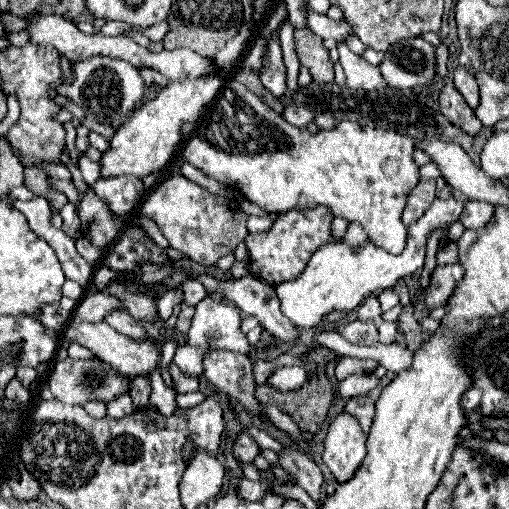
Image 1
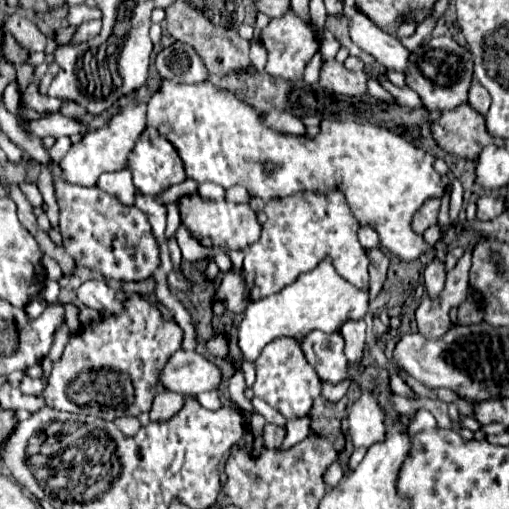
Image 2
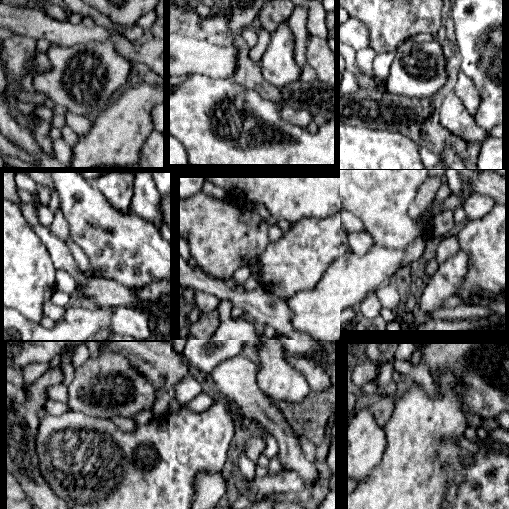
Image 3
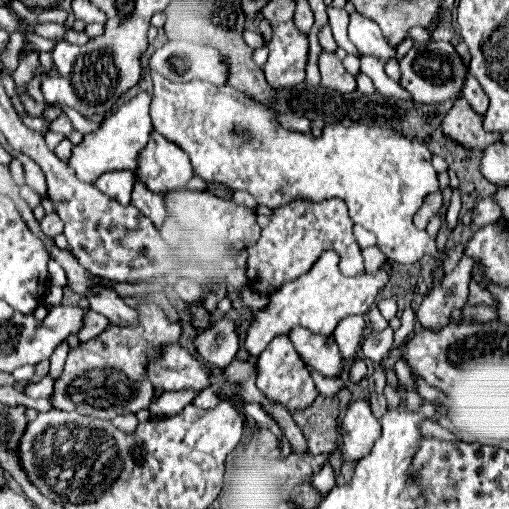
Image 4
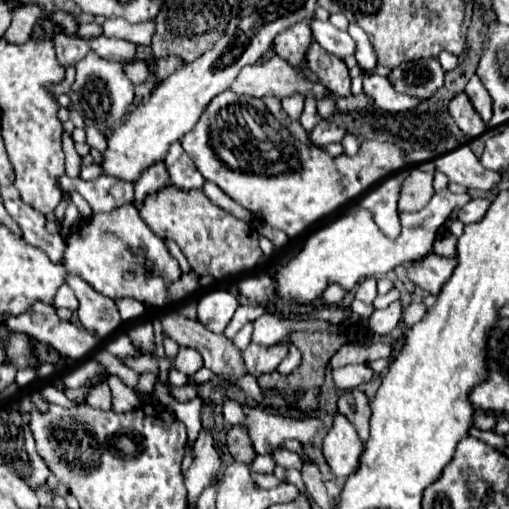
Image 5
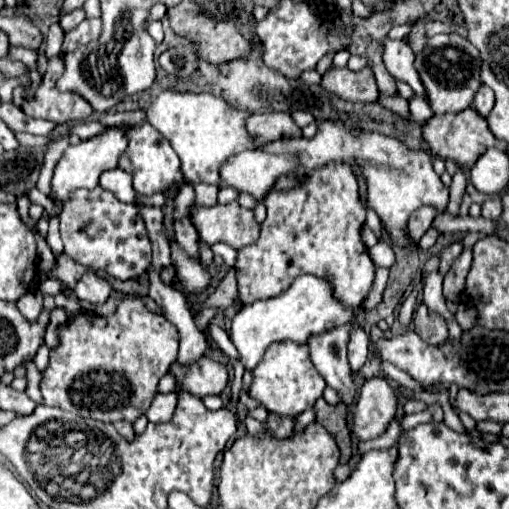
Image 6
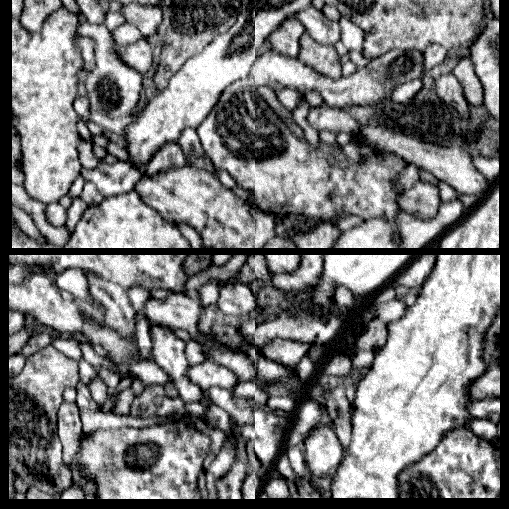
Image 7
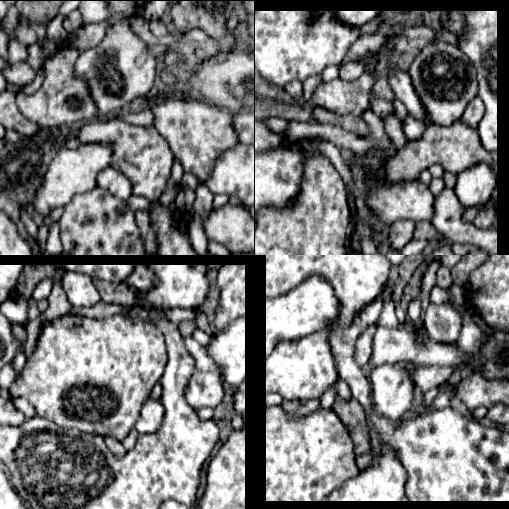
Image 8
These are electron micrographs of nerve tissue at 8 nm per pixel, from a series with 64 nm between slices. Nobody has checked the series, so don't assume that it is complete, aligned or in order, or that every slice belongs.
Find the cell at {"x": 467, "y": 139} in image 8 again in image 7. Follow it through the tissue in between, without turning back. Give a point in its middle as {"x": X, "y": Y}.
{"x": 450, "y": 91}

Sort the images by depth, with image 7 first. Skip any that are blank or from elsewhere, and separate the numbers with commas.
7, 5, 1, 3, 4, 2, 6, 8

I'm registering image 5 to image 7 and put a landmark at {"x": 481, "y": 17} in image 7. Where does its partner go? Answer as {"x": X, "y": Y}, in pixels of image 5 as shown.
{"x": 492, "y": 30}

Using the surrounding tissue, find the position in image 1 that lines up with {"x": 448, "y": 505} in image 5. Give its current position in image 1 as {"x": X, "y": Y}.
{"x": 447, "y": 507}

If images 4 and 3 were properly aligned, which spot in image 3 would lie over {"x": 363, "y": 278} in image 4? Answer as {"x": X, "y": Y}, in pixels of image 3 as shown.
{"x": 359, "y": 268}

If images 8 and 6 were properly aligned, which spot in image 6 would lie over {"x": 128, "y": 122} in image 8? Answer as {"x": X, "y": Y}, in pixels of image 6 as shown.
{"x": 129, "y": 121}

